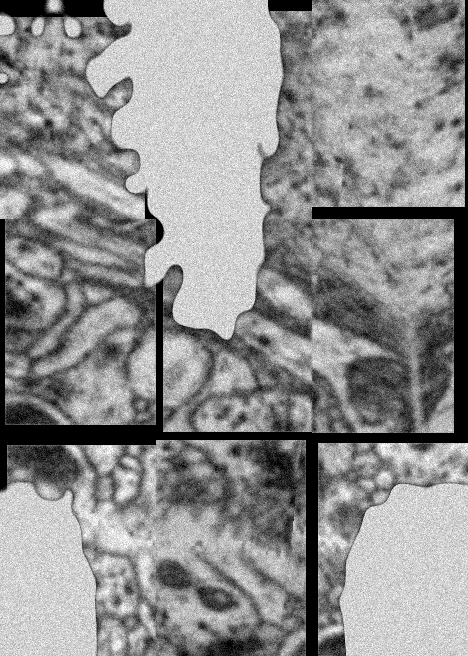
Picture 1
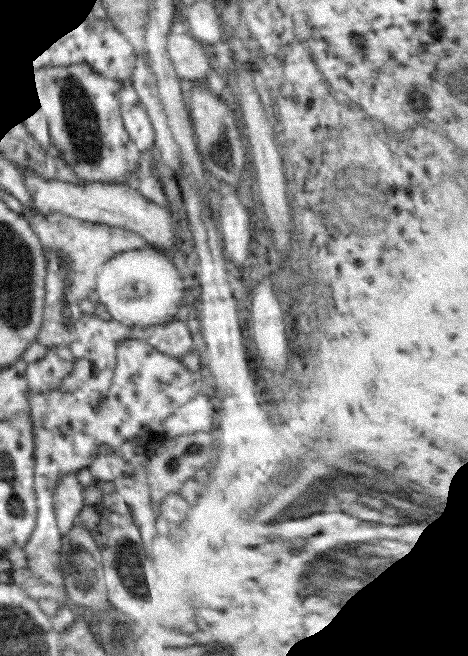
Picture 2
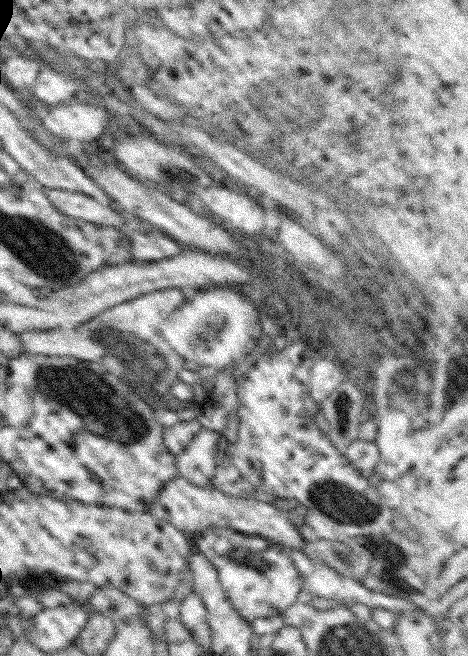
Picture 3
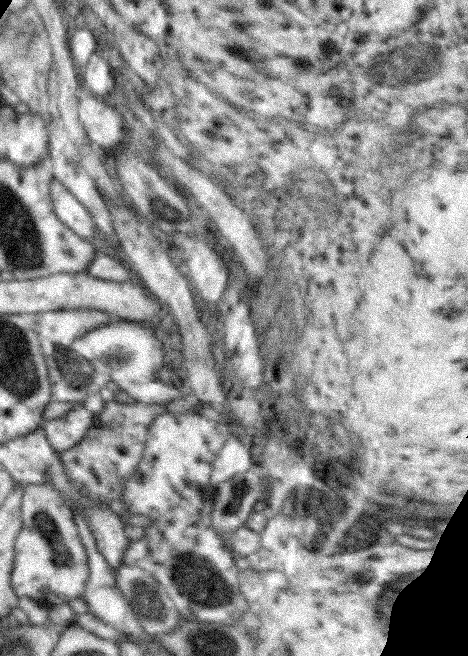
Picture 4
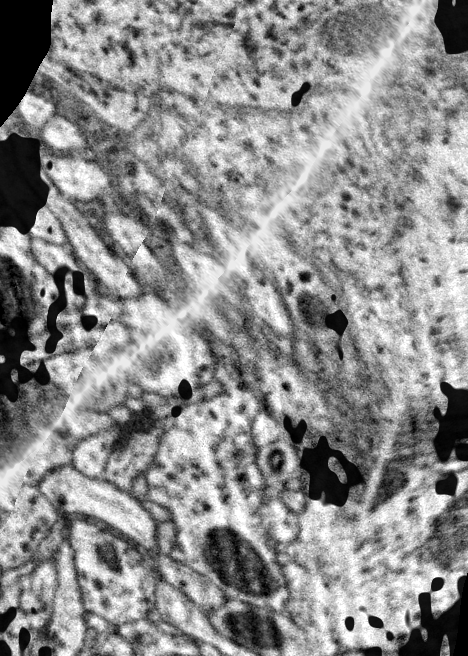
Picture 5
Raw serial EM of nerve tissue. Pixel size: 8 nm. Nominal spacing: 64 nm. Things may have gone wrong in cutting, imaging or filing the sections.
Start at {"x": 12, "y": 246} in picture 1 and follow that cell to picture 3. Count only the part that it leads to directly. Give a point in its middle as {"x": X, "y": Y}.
{"x": 84, "y": 208}

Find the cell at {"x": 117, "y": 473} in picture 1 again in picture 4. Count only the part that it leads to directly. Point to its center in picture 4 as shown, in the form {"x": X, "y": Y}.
{"x": 63, "y": 433}

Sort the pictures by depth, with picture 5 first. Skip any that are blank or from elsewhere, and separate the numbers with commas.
5, 3, 4, 2, 1

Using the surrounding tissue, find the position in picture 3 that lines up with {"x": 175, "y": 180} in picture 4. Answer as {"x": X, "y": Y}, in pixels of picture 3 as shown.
{"x": 164, "y": 135}

